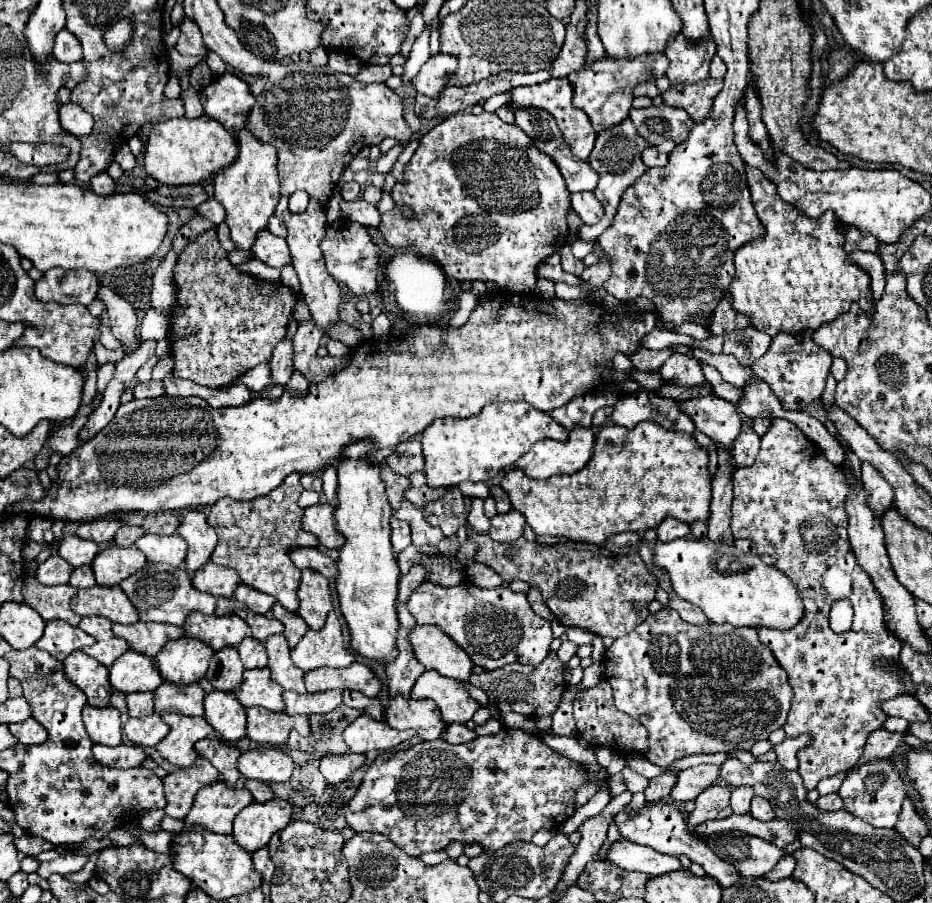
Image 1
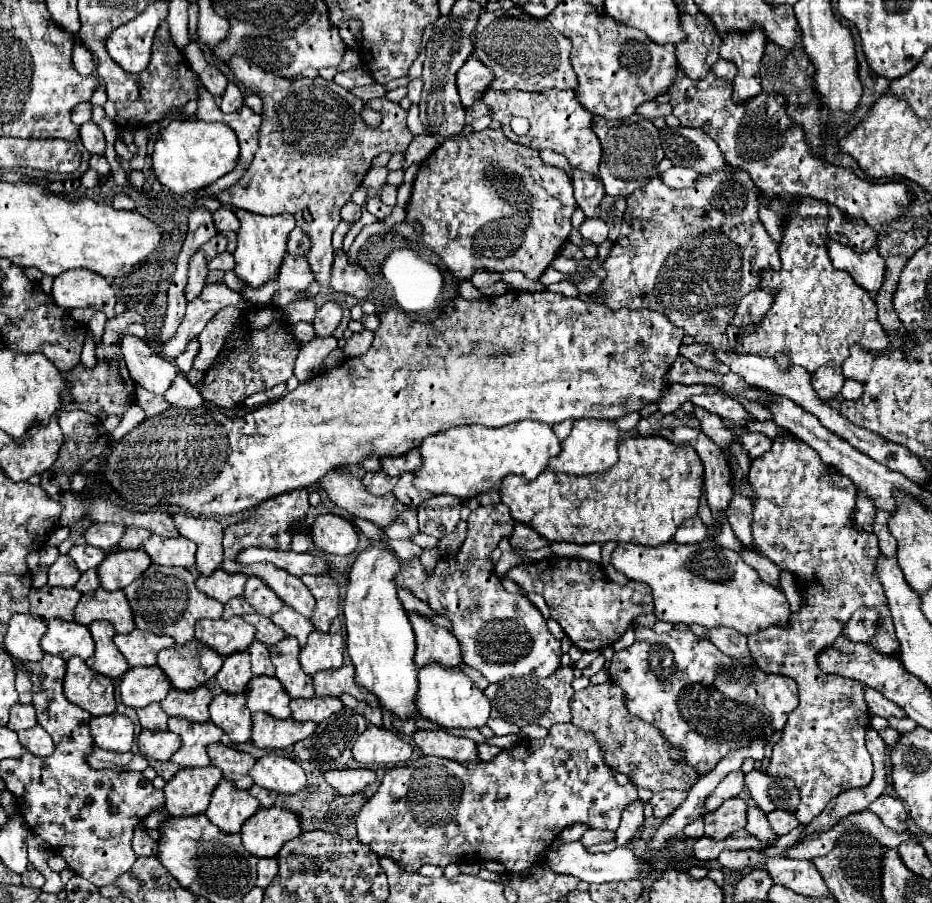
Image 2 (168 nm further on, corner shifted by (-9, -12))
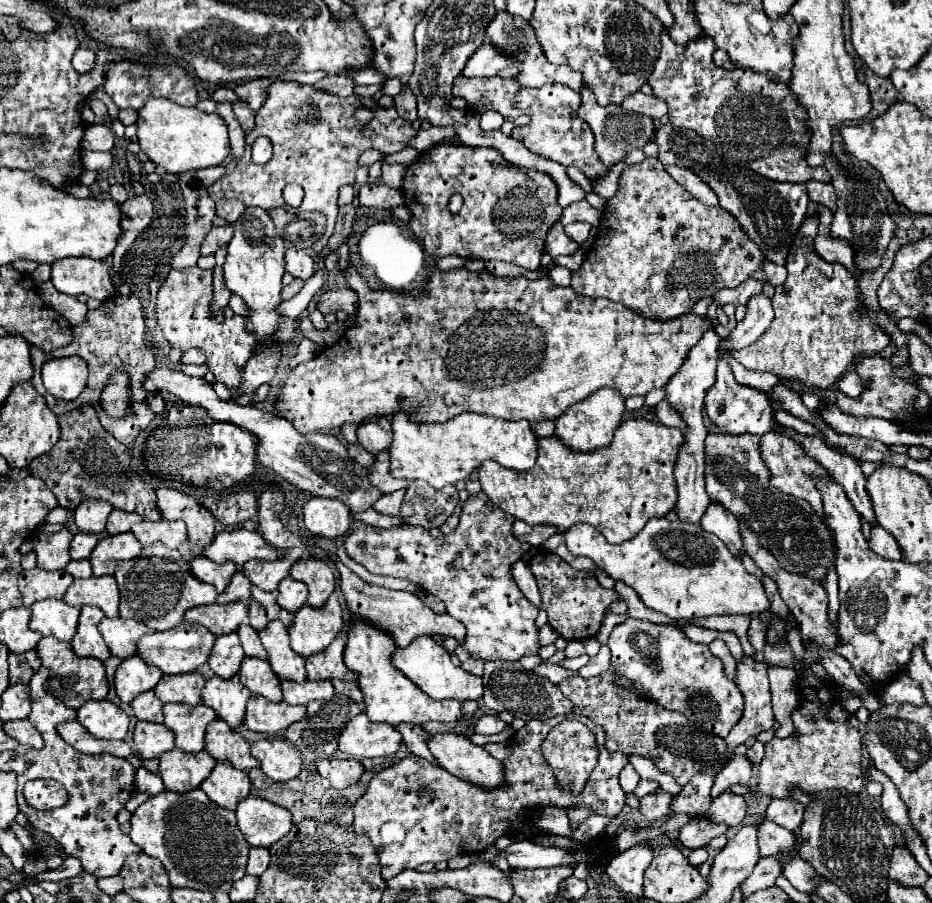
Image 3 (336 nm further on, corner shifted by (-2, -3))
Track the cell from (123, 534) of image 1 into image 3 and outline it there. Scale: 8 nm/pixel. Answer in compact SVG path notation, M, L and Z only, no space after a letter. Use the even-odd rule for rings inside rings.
M112 510L112 514L108 516L106 522L106 530L108 534L120 534L120 532L128 532L132 524L140 522L142 516L138 514L130 514L130 512L122 512L122 510Z

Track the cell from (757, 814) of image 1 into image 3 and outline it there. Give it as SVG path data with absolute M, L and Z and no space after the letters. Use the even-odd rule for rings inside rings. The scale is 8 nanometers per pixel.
M774 798L766 810L768 820L792 832L800 828L802 816L804 816L804 806L794 802L792 798Z

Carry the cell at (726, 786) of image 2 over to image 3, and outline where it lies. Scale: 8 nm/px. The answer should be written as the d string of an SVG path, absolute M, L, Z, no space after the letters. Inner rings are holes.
M732 756L732 762L724 766L724 770L716 776L712 786L712 798L720 796L724 790L728 790L734 784L748 784L752 778L752 762L746 756Z

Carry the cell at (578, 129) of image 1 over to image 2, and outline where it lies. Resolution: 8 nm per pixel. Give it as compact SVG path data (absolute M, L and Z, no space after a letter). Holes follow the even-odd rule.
M519 89L485 91L483 99L493 109L493 119L503 123L501 129L511 141L519 141L521 145L537 149L537 151L551 149L555 153L561 153L569 159L569 163L573 167L597 177L597 169L599 169L599 161L601 161L601 145L599 145L597 135L593 133L593 115L575 99L573 90L547 89L535 91L535 93L519 91ZM513 117L525 117L531 123L531 129L527 135L517 137L511 131L509 121Z

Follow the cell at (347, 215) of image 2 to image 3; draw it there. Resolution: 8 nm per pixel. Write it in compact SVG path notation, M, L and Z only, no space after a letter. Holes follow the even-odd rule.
M352 204L340 208L338 220L336 220L336 232L334 232L332 238L328 240L328 248L330 248L332 252L338 252L340 244L342 244L344 238L350 234L350 228L352 228L352 222L354 222L354 212L356 212L356 208L354 208Z

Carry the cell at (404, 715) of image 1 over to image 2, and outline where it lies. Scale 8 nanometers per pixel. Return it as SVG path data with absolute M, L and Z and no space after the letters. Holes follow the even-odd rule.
M415 731L415 735L411 735L411 739L423 751L423 755L437 755L437 757L447 757L447 759L457 759L457 761L479 759L475 741L451 735L447 731L443 731L443 733Z

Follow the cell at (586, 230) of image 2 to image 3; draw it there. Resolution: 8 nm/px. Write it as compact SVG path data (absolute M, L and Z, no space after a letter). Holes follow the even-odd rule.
M572 222L566 226L568 238L572 238L578 246L588 240L588 232L590 232L590 224L586 224L586 222Z

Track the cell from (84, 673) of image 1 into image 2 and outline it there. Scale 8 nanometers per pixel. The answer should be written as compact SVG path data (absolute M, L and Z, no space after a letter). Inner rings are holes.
M69 659L63 683L65 697L91 715L115 713L113 681L91 671L83 659Z

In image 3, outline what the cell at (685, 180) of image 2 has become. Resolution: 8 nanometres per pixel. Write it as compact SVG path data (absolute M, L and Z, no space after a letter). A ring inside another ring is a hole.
M666 166L666 172L684 188L688 190L696 200L700 200L706 206L718 206L718 198L712 192L712 188L708 184L704 184L696 174L692 174L690 170L684 170L680 166Z

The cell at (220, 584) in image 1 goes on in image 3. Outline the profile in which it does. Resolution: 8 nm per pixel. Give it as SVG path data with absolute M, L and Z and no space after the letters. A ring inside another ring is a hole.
M196 556L192 562L190 562L190 570L192 574L196 574L196 578L200 578L202 582L208 582L208 584L214 584L218 592L222 592L232 574L236 572L236 564L234 562L224 562L224 564L216 564L204 556Z

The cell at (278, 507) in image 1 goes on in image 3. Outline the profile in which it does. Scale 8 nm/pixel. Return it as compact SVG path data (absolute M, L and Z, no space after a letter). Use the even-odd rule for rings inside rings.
M290 576L284 578L284 582L280 582L280 606L288 612L296 612L300 606L304 606L306 594L308 588L304 586L304 582L298 582Z

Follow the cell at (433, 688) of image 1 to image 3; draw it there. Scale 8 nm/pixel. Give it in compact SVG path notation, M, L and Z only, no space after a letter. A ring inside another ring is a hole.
M420 636L416 638L416 642L410 642L406 648L398 646L390 660L402 674L406 674L430 698L436 698L436 700L452 698L458 702L482 698L482 690L484 690L482 678L464 672L460 666L454 666L450 660L450 654L442 646L438 646L430 636L424 636L424 638Z

